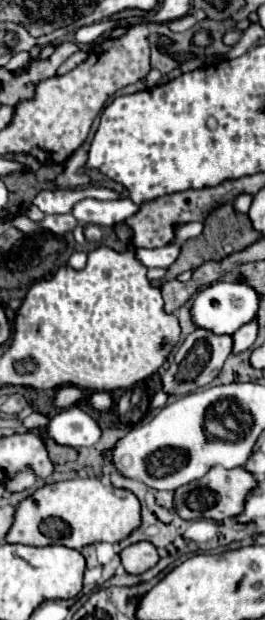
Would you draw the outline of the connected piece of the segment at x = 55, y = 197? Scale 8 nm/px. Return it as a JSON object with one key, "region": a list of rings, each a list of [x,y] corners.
{"region":[[[88,185],[88,187],[76,187],[76,189],[54,189],[54,191],[40,191],[34,197],[34,205],[44,213],[70,213],[72,205],[80,199],[118,199],[118,193],[108,187]]]}

